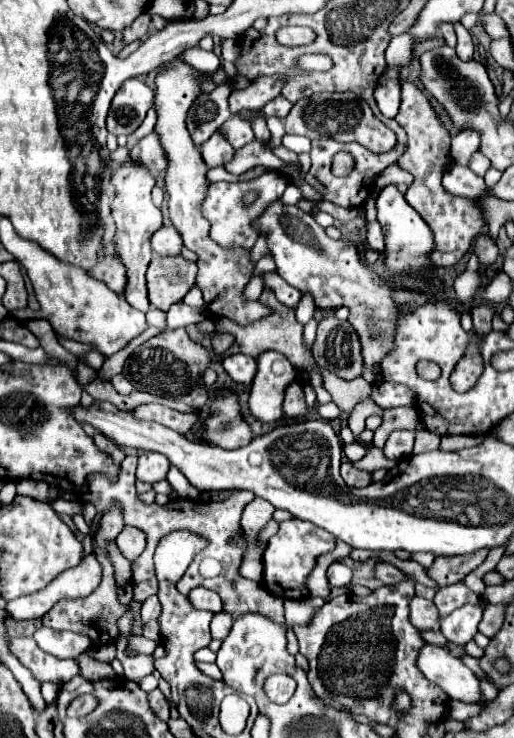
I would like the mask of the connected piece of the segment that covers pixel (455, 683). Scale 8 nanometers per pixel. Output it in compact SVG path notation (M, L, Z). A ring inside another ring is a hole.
M425 644L417 658L417 666L427 676L427 680L443 688L449 698L467 704L479 704L483 700L477 676L445 648Z

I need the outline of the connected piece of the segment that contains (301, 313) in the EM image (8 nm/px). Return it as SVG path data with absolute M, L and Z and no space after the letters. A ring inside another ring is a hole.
M305 298L303 302L299 302L299 306L297 306L297 320L302 325L307 324L313 314L315 314L315 308L313 308L313 302L309 298Z

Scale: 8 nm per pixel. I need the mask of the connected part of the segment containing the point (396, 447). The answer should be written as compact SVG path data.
M421 422L417 424L417 428L415 428L415 430L393 432L393 434L389 436L389 440L387 440L387 444L385 444L385 448L383 448L385 456L387 456L387 458L391 458L391 460L401 460L401 458L405 458L405 456L407 456L407 452L411 452L411 450L413 450L415 434L417 434L419 430L425 430Z

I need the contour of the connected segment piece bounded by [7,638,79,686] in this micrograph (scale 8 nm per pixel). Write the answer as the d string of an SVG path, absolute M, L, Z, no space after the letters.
M9 638L7 648L25 668L31 670L31 674L41 684L51 682L51 684L63 686L65 682L69 682L79 674L79 662L75 658L71 660L55 658L39 650L33 638Z

